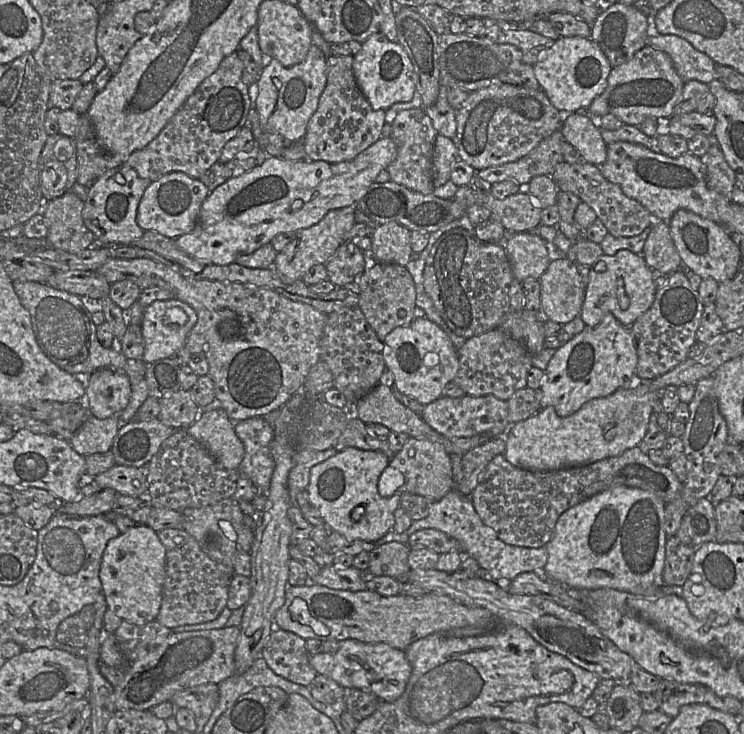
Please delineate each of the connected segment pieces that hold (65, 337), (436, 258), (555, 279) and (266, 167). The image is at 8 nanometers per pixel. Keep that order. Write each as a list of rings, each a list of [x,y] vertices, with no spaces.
[[[33,281],[13,282],[13,288],[21,304],[30,313],[39,346],[53,363],[80,378],[86,378],[92,372],[106,367],[127,375],[131,384],[131,398],[128,406],[118,415],[119,426],[134,420],[139,407],[149,397],[147,364],[143,360],[125,357],[117,345],[111,348],[103,347],[96,336],[97,326],[92,320],[92,313],[79,296]]]
[[[464,228],[445,233],[432,247],[425,266],[425,286],[435,309],[465,339],[500,327],[511,311],[509,290],[514,279],[504,246],[482,242]]]
[[[566,257],[553,260],[539,278],[543,319],[564,325],[580,316],[585,289],[577,265]]]
[[[380,137],[375,143],[357,155],[354,159],[342,161],[338,163],[329,163],[325,161],[313,160],[286,160],[279,157],[267,157],[267,159],[260,165],[255,166],[249,171],[238,172],[231,178],[227,179],[223,184],[210,191],[206,199],[203,201],[198,222],[196,227],[189,233],[181,235],[175,239],[177,247],[191,256],[192,258],[200,261],[201,263],[213,265],[229,265],[235,263],[239,256],[253,253],[259,247],[271,242],[274,236],[284,232],[297,232],[304,228],[309,228],[317,224],[330,210],[339,209],[347,206],[356,206],[357,203],[363,198],[370,186],[375,183],[378,174],[386,169],[389,164],[394,161],[397,156],[397,146],[391,137]]]

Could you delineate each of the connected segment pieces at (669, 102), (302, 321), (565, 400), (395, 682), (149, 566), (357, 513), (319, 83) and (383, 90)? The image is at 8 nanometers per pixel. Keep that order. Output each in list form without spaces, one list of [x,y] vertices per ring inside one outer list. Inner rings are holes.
[[[646,45],[631,60],[612,68],[606,89],[586,111],[597,116],[613,114],[624,124],[633,126],[641,125],[647,118],[668,119],[681,100],[684,84],[671,58],[665,52]]]
[[[109,258],[96,272],[110,284],[130,280],[141,290],[152,287],[168,290],[173,293],[173,299],[189,304],[196,311],[197,322],[188,335],[185,347],[193,355],[205,356],[209,365],[207,375],[215,386],[216,404],[234,423],[253,417],[265,417],[280,409],[298,390],[302,390],[310,369],[320,361],[327,314],[309,304],[254,285],[183,276],[176,269],[150,258]]]
[[[607,313],[597,326],[586,327],[556,350],[541,380],[541,409],[551,406],[558,416],[568,417],[592,399],[634,386],[635,382],[642,381],[636,377],[637,363],[631,326],[624,326],[611,313]]]
[[[355,639],[342,641],[336,653],[320,652],[310,656],[309,663],[317,674],[331,678],[343,688],[371,692],[380,701],[389,703],[403,694],[412,673],[404,651],[385,643],[364,643]]]
[[[137,525],[108,542],[99,578],[108,609],[122,620],[136,626],[155,621],[161,608],[165,577],[166,550],[152,528]]]
[[[348,447],[312,467],[307,488],[309,502],[323,517],[331,530],[349,539],[360,539],[368,542],[377,542],[388,532],[393,531],[395,511],[400,507],[402,492],[397,490],[391,497],[384,498],[378,491],[379,479],[390,465],[390,458],[382,452]]]
[[[312,43],[306,58],[290,67],[283,66],[277,59],[267,58],[257,79],[258,94],[256,108],[263,132],[281,135],[288,143],[305,137],[307,124],[316,111],[319,98],[327,81],[327,57]]]
[[[373,33],[354,56],[353,73],[362,93],[375,110],[386,110],[399,102],[409,102],[416,91],[411,61],[397,41],[390,41],[381,33]]]

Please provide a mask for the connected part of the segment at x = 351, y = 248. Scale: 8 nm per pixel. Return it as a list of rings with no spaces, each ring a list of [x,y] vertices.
[[[343,243],[336,251],[334,257],[325,265],[328,273],[328,279],[336,287],[352,287],[366,270],[365,254],[369,251],[362,251],[354,243]]]

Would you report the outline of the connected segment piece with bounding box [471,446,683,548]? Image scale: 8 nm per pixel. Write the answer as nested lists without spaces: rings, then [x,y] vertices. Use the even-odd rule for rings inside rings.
[[[638,446],[628,449],[618,456],[586,466],[554,471],[528,471],[517,468],[503,454],[496,456],[489,463],[480,477],[480,482],[472,493],[471,499],[483,523],[492,528],[504,543],[527,548],[541,548],[552,538],[556,522],[566,510],[617,486],[640,488],[655,494],[665,503],[669,503],[680,495],[683,485],[668,466],[656,465]]]

